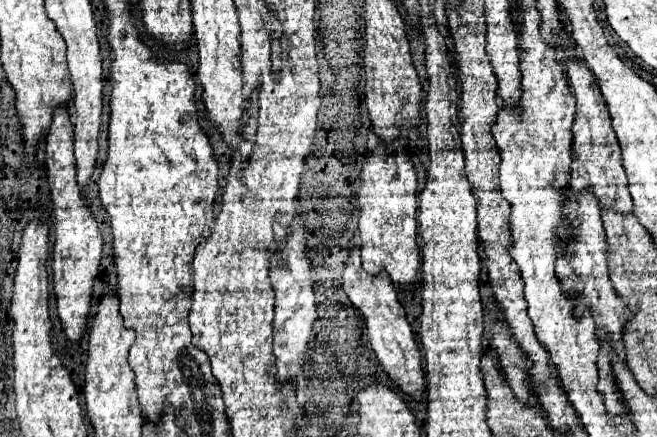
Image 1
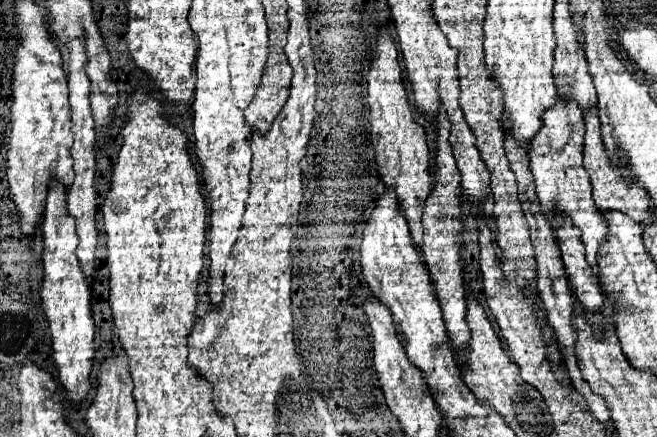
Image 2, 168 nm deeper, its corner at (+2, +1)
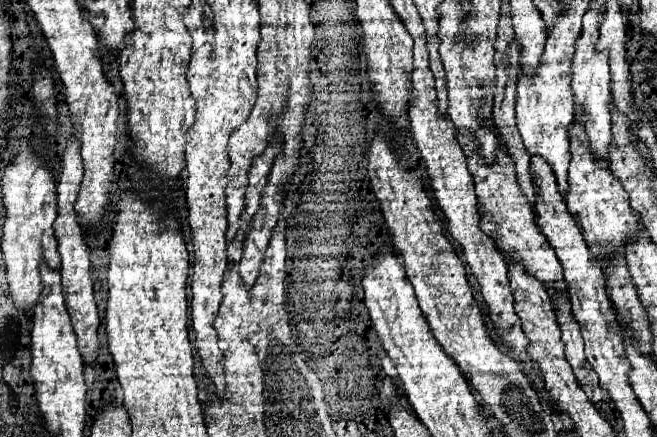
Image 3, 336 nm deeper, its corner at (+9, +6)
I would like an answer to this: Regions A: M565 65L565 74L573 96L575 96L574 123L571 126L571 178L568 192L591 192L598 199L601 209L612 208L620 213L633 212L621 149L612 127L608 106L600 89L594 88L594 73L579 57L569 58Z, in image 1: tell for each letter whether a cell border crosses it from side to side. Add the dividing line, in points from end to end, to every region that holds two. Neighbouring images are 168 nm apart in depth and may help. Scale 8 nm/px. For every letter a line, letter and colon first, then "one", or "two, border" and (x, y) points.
A: one

